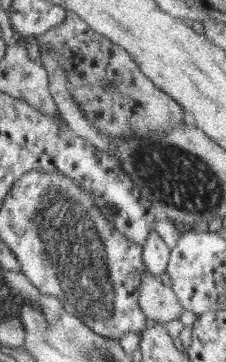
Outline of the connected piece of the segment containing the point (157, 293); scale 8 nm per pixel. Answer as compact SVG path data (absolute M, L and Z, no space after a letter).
M150 271L143 272L141 278L139 305L150 322L165 325L171 320L181 318L184 312L172 287L161 283L159 276L153 275Z

